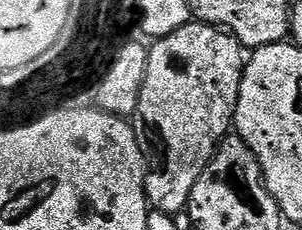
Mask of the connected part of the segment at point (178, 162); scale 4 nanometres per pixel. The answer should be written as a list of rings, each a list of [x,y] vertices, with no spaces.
[[[190,23],[179,27],[166,37],[156,38],[148,46],[149,62],[143,87],[139,91],[139,107],[131,118],[137,132],[137,142],[145,157],[145,198],[159,212],[174,214],[189,208],[191,191],[199,183],[199,175],[211,163],[217,147],[230,136],[234,128],[233,116],[239,103],[239,87],[247,60],[246,50],[223,29],[204,23]]]

